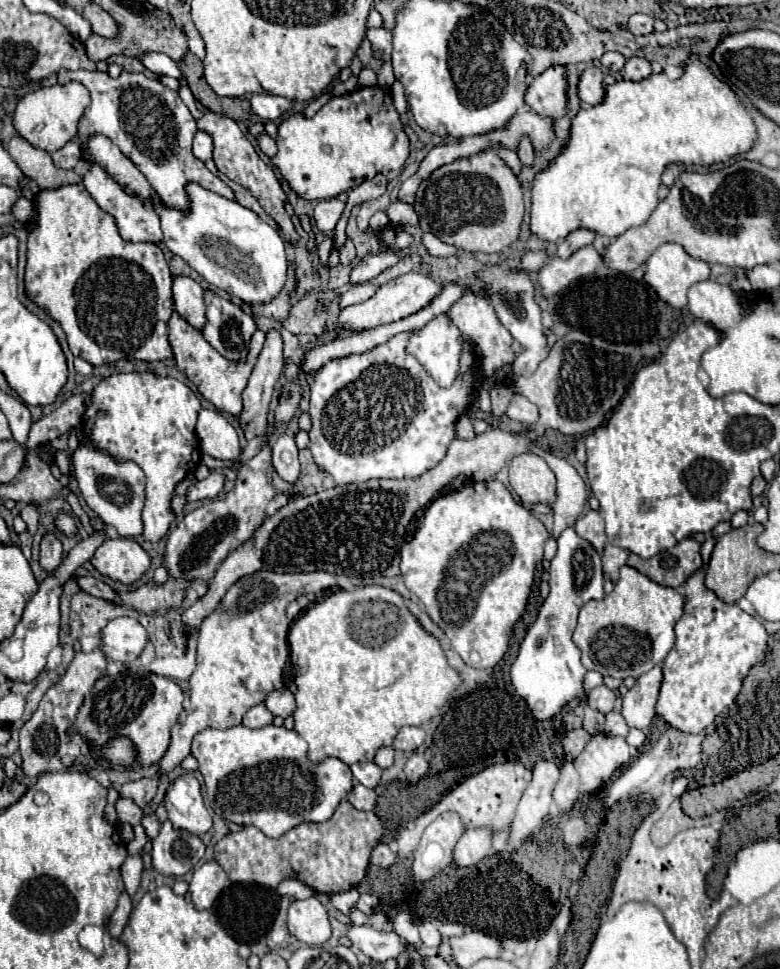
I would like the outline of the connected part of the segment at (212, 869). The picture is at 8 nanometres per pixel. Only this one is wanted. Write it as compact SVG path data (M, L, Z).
M216 861L202 863L194 871L194 877L190 881L192 903L196 905L196 909L210 909L216 897L219 897L220 891L229 884L224 869Z

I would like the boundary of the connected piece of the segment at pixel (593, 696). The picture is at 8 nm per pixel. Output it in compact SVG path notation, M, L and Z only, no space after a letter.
M600 685L600 687L596 687L596 689L592 689L592 691L588 693L588 705L590 705L592 709L598 709L600 713L612 711L614 701L616 701L616 693L614 693L612 689L604 687L604 685Z

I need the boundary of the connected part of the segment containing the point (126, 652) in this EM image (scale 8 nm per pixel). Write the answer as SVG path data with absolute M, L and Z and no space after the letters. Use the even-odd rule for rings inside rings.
M132 617L112 619L100 637L100 645L110 661L130 663L134 661L148 643L148 631Z

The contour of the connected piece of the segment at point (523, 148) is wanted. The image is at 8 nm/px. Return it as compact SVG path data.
M520 141L518 157L520 157L522 165L526 165L526 167L534 165L534 149L532 149L532 145L528 145L528 141Z

